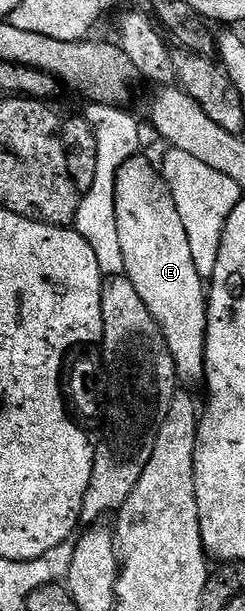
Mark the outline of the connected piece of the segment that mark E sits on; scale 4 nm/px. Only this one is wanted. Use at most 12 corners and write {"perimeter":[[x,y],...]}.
{"perimeter":[[162,171],[115,179],[125,275],[180,381],[207,366],[207,292]]}

